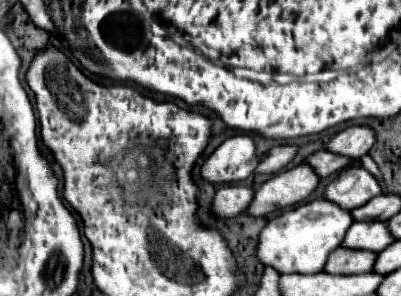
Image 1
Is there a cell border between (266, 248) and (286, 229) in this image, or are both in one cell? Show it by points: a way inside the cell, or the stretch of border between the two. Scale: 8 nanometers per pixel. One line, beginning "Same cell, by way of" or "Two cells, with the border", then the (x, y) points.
Same cell, by way of (284, 242)

